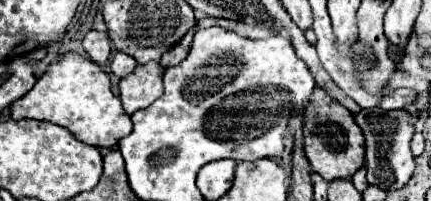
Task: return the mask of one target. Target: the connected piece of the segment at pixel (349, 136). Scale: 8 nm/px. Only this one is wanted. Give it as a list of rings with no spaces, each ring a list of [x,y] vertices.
[[[315,87],[311,101],[305,109],[305,155],[317,175],[325,181],[335,179],[351,179],[365,163],[365,137],[357,127],[349,109],[329,97],[325,91]]]

